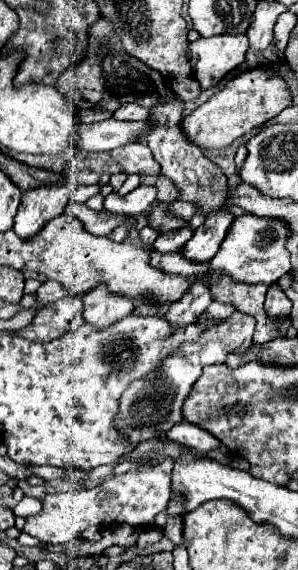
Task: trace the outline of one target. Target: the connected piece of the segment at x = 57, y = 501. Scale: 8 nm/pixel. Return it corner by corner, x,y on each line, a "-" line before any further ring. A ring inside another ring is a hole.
166,458
158,466
140,466
124,474
112,476
96,488
82,488
62,494
48,494
42,498
42,510
36,516
28,516
24,532
38,538
44,544
68,544
88,526
114,526
128,524
134,528
154,526
160,512
166,510
172,492
172,460

